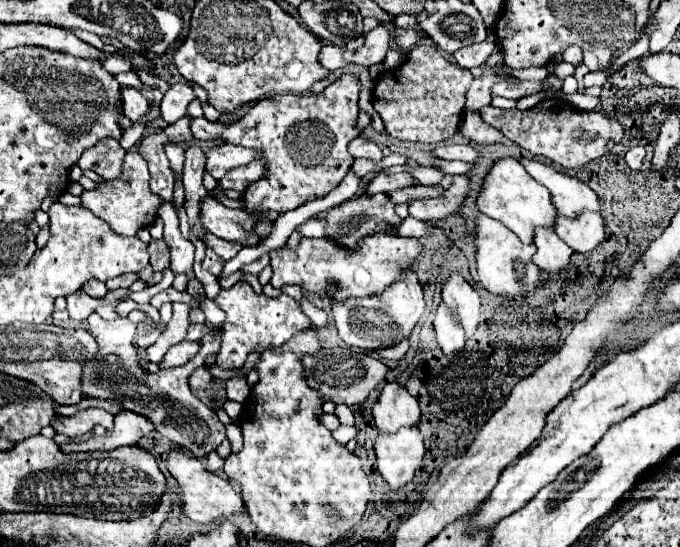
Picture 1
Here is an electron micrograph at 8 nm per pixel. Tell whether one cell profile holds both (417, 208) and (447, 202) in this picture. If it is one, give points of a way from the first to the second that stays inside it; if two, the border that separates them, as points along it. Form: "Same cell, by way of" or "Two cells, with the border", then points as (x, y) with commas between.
Same cell, by way of (435, 210)

